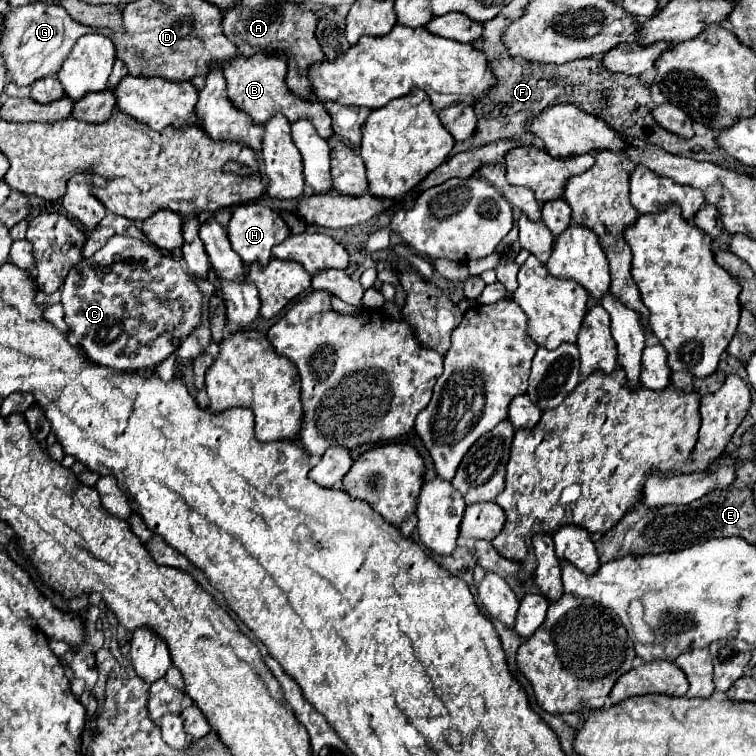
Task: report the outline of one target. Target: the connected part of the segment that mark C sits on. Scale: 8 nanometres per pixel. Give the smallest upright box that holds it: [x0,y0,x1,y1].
[62,236,202,372]

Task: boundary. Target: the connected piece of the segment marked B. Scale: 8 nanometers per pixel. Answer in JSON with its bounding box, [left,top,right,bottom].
[214,54,332,140]

